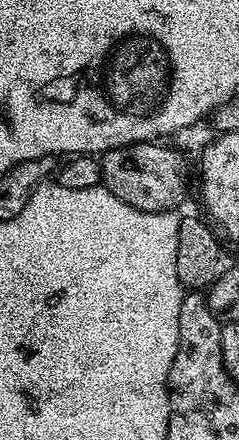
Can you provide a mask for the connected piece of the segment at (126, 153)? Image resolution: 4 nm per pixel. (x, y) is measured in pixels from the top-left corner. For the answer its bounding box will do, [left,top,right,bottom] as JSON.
[99,142,188,212]

